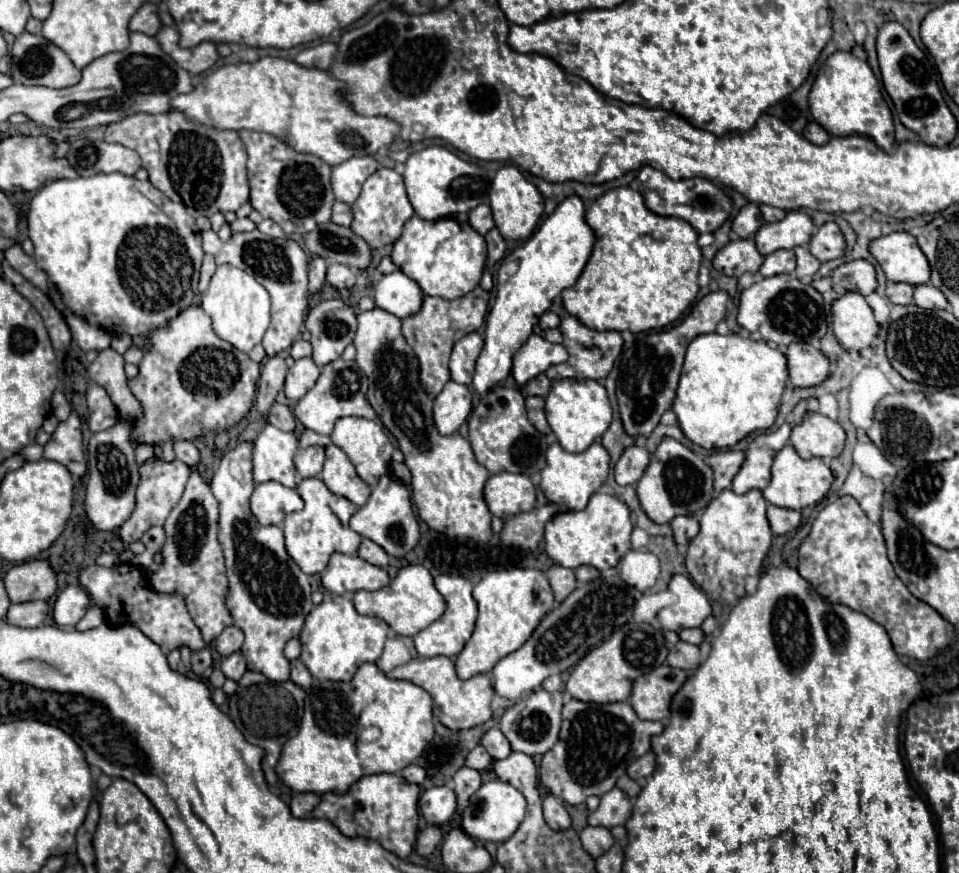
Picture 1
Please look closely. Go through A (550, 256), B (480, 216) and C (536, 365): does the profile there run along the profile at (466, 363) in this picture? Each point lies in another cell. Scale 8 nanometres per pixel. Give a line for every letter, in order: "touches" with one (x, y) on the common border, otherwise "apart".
A: touches (477, 358)
B: apart
C: apart

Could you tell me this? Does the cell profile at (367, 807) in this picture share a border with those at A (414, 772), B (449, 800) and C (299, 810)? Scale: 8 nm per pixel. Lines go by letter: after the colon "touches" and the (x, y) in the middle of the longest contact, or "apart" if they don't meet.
A: touches (408, 780)
B: touches (418, 802)
C: touches (316, 806)

